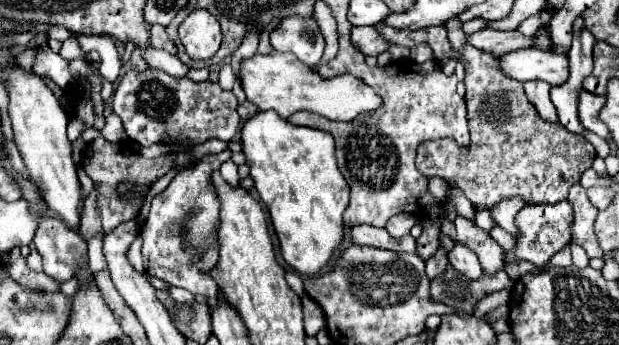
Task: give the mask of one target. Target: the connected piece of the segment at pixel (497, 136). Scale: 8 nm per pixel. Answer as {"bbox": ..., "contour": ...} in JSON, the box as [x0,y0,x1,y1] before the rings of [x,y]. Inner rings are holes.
{"bbox":[374,24,596,210],"contour":[[[376,24],[374,28],[380,30],[384,40],[390,40],[394,44],[402,44],[402,46],[408,46],[408,48],[414,46],[416,42],[428,42],[436,60],[454,58],[457,61],[464,62],[464,66],[466,66],[464,84],[466,84],[470,144],[460,146],[454,138],[438,138],[438,140],[422,142],[418,146],[418,156],[416,156],[416,168],[420,170],[422,176],[426,176],[426,178],[432,178],[432,176],[446,178],[450,184],[462,188],[462,192],[474,204],[476,210],[486,210],[492,204],[500,202],[502,198],[512,198],[512,196],[520,196],[520,198],[528,200],[530,204],[560,202],[568,196],[568,188],[580,180],[582,172],[592,166],[592,162],[596,158],[594,146],[590,142],[586,142],[580,134],[572,134],[572,132],[564,130],[564,126],[560,126],[560,124],[544,122],[538,116],[536,108],[528,102],[522,84],[504,76],[504,74],[500,74],[500,68],[496,66],[496,56],[484,54],[482,50],[478,50],[474,46],[468,46],[468,44],[459,52],[452,52],[444,26],[430,26],[430,28],[424,28],[424,30],[416,30],[416,32],[396,30],[396,28],[390,28],[390,26],[384,26],[384,24]]]}

